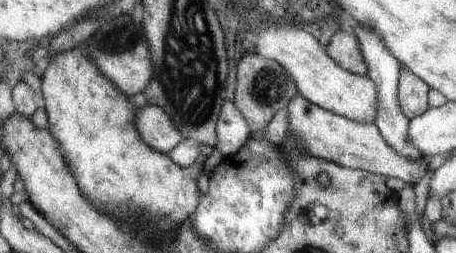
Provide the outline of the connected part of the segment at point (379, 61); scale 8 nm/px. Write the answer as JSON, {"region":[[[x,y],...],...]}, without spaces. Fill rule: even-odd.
{"region":[[[358,24],[354,27],[353,33],[357,36],[362,56],[364,57],[366,66],[368,67],[368,75],[377,84],[377,101],[379,108],[377,110],[377,118],[375,125],[379,128],[383,139],[388,143],[392,150],[395,150],[400,156],[406,159],[422,159],[420,149],[409,143],[407,130],[410,119],[404,116],[398,100],[398,81],[399,72],[402,69],[401,62],[391,55],[391,52],[384,46],[382,37],[373,30],[364,28]]]}

